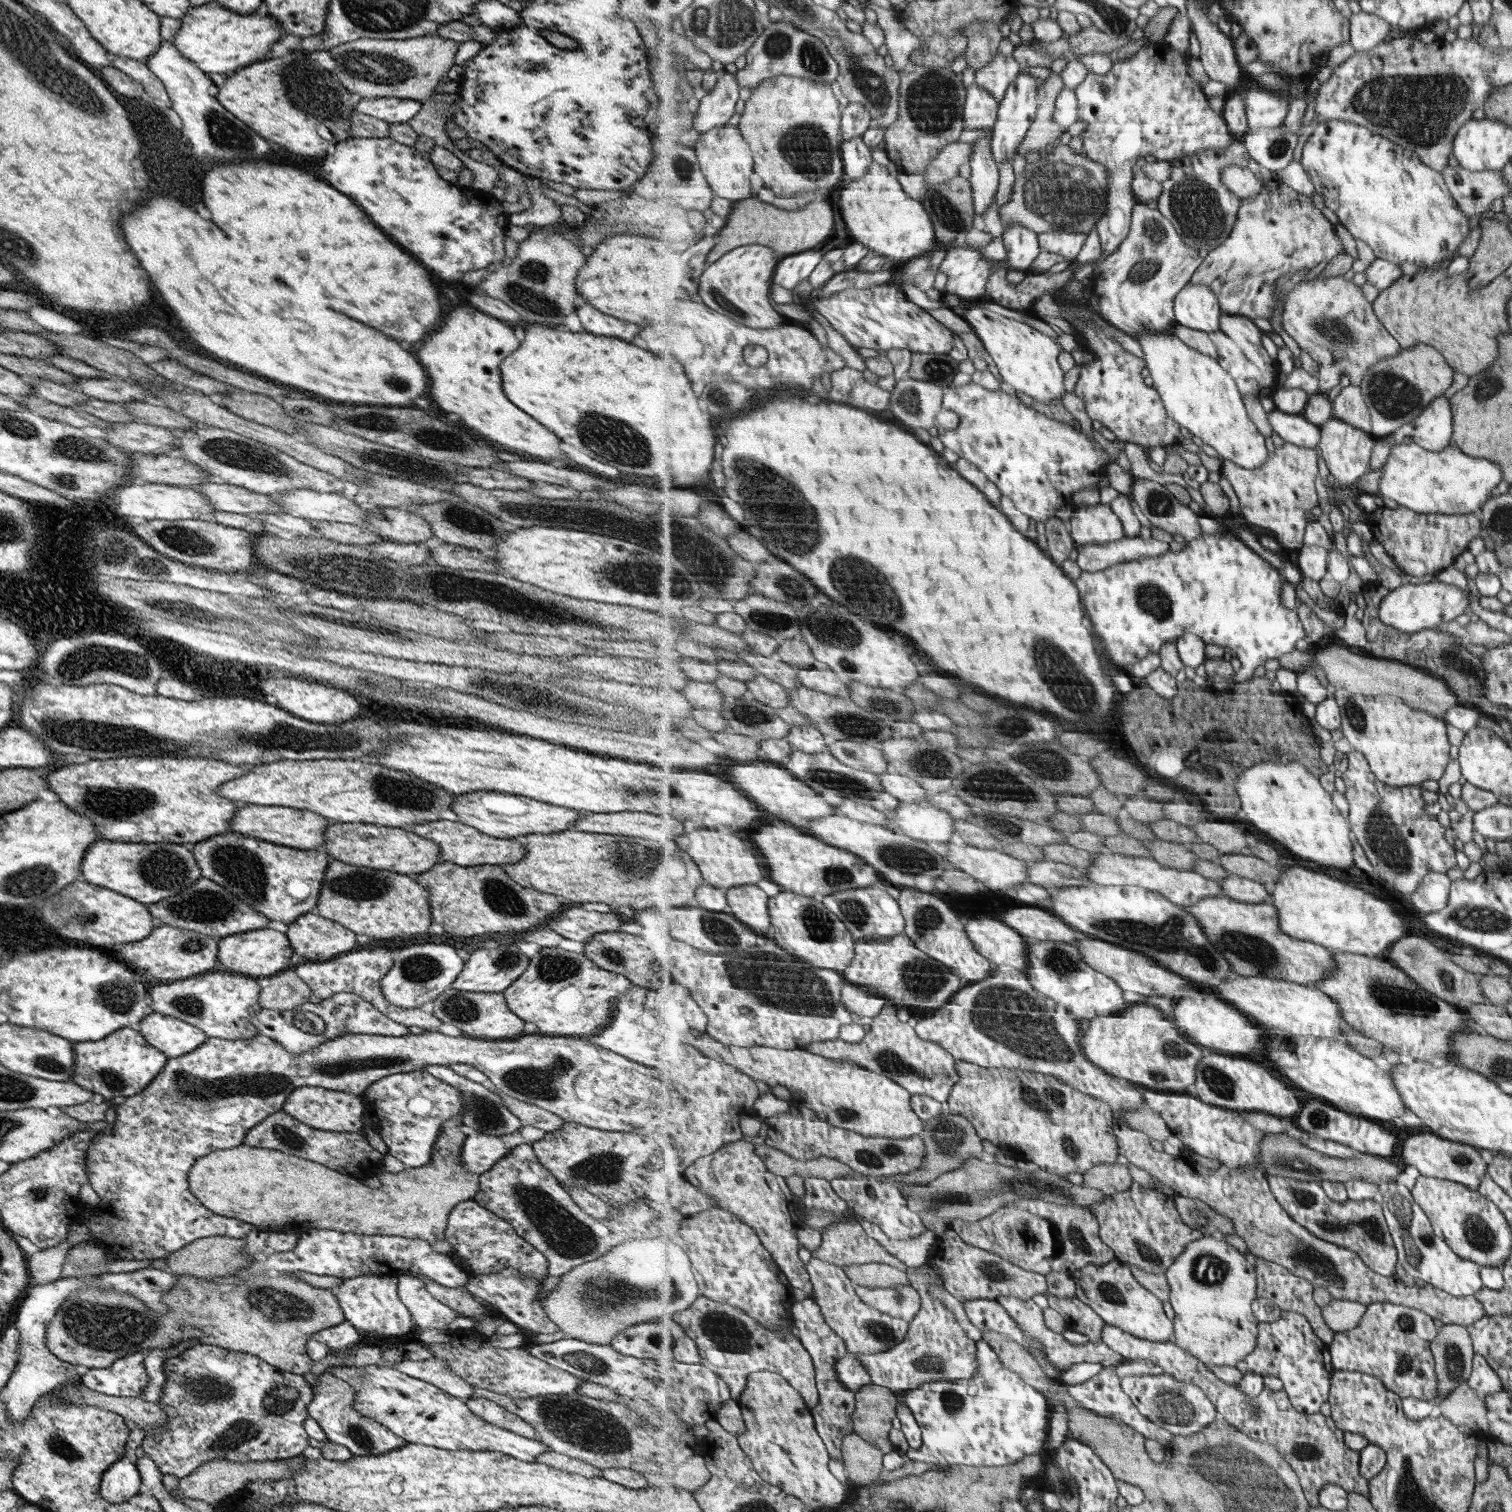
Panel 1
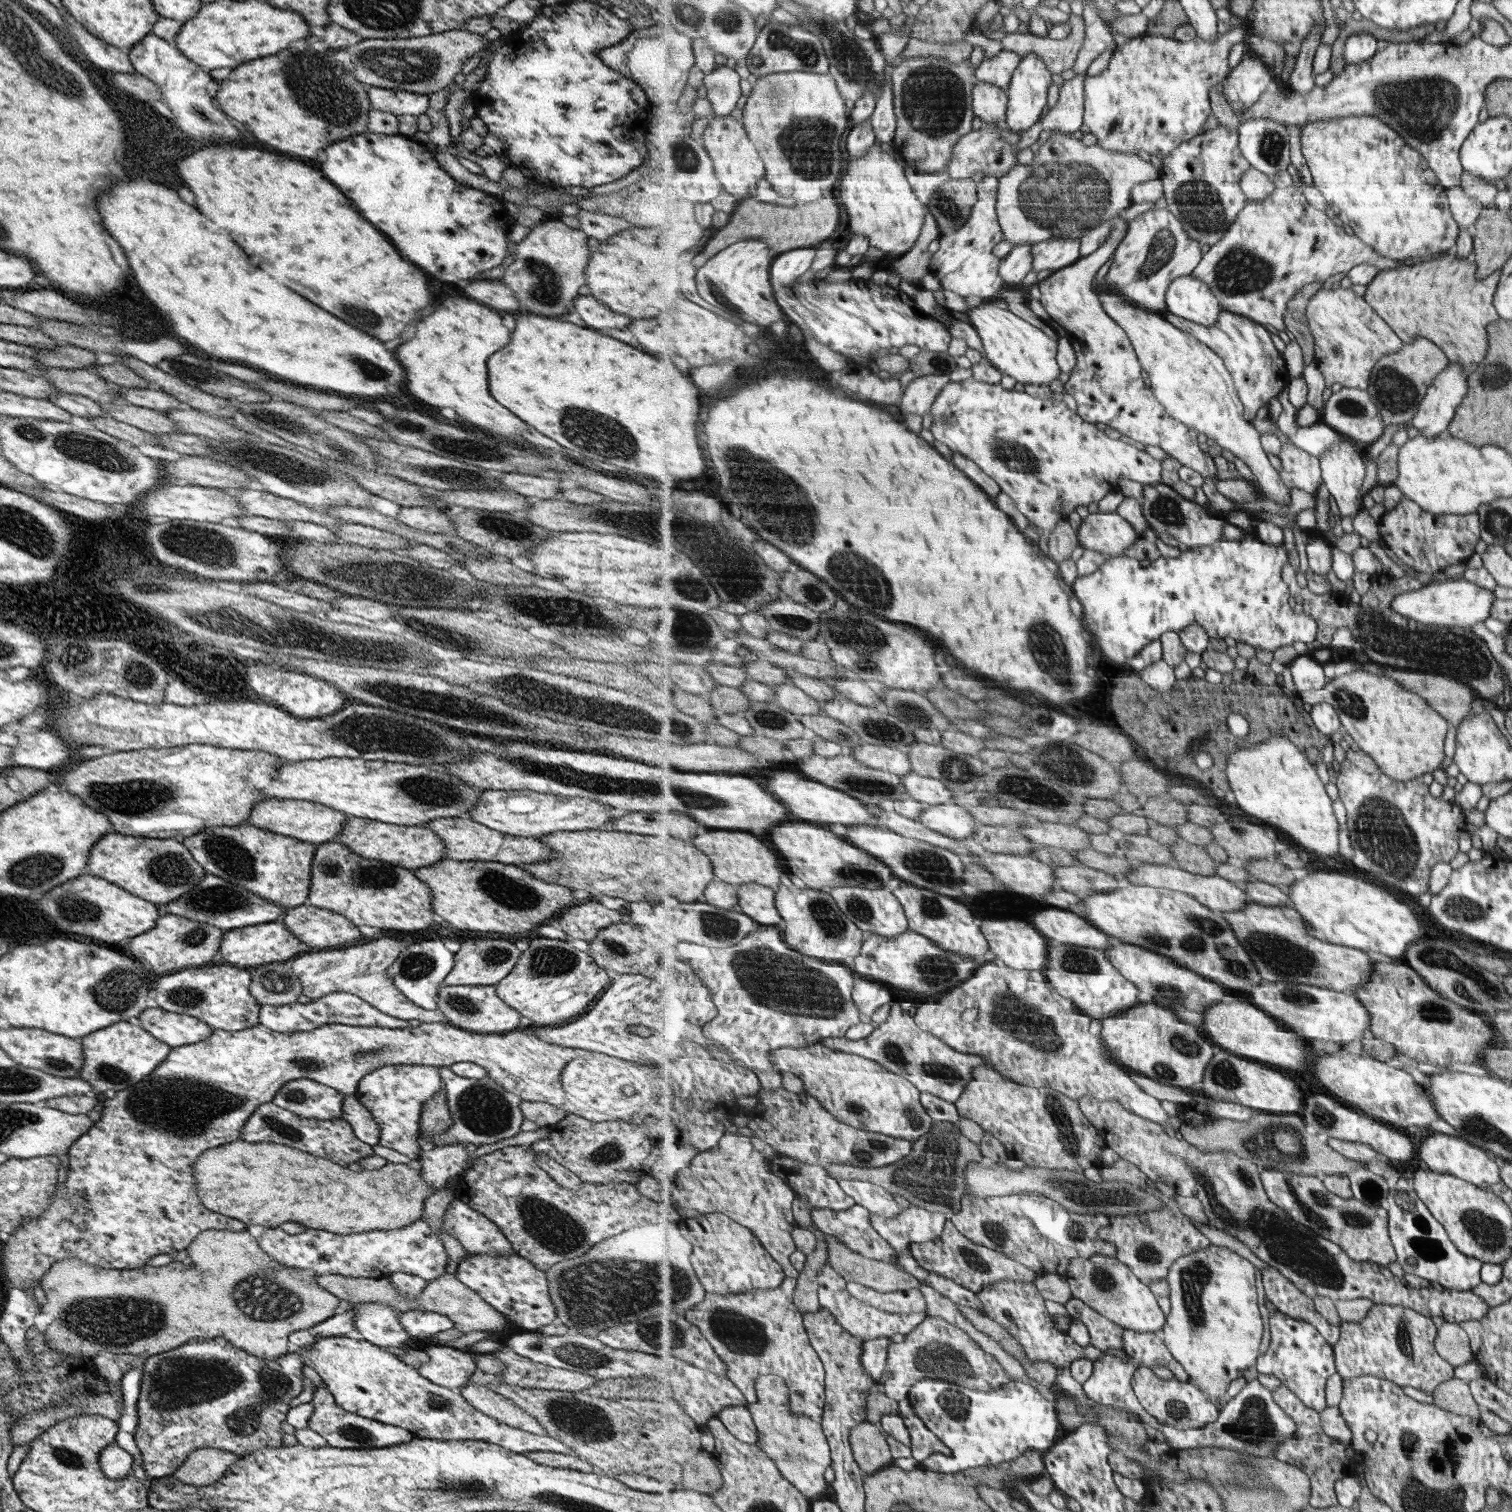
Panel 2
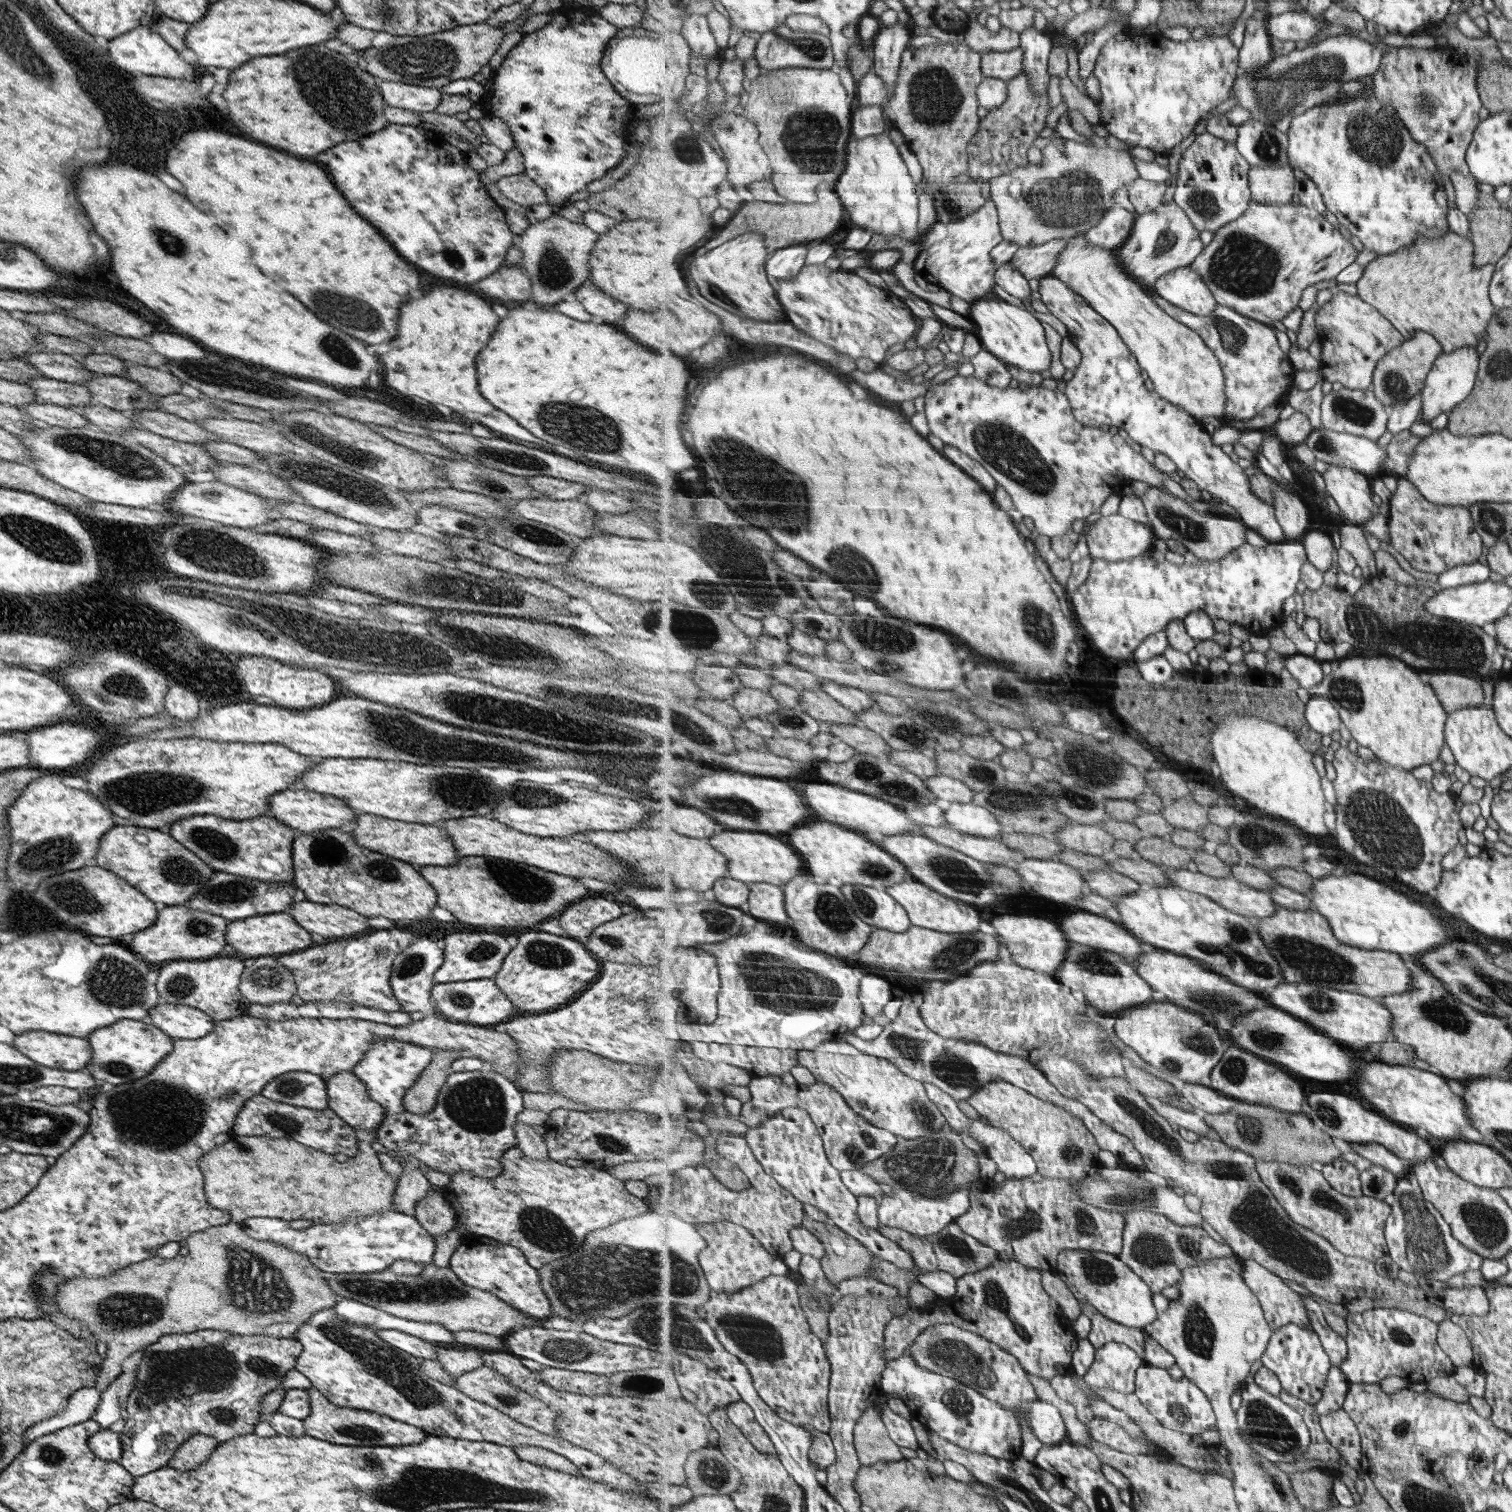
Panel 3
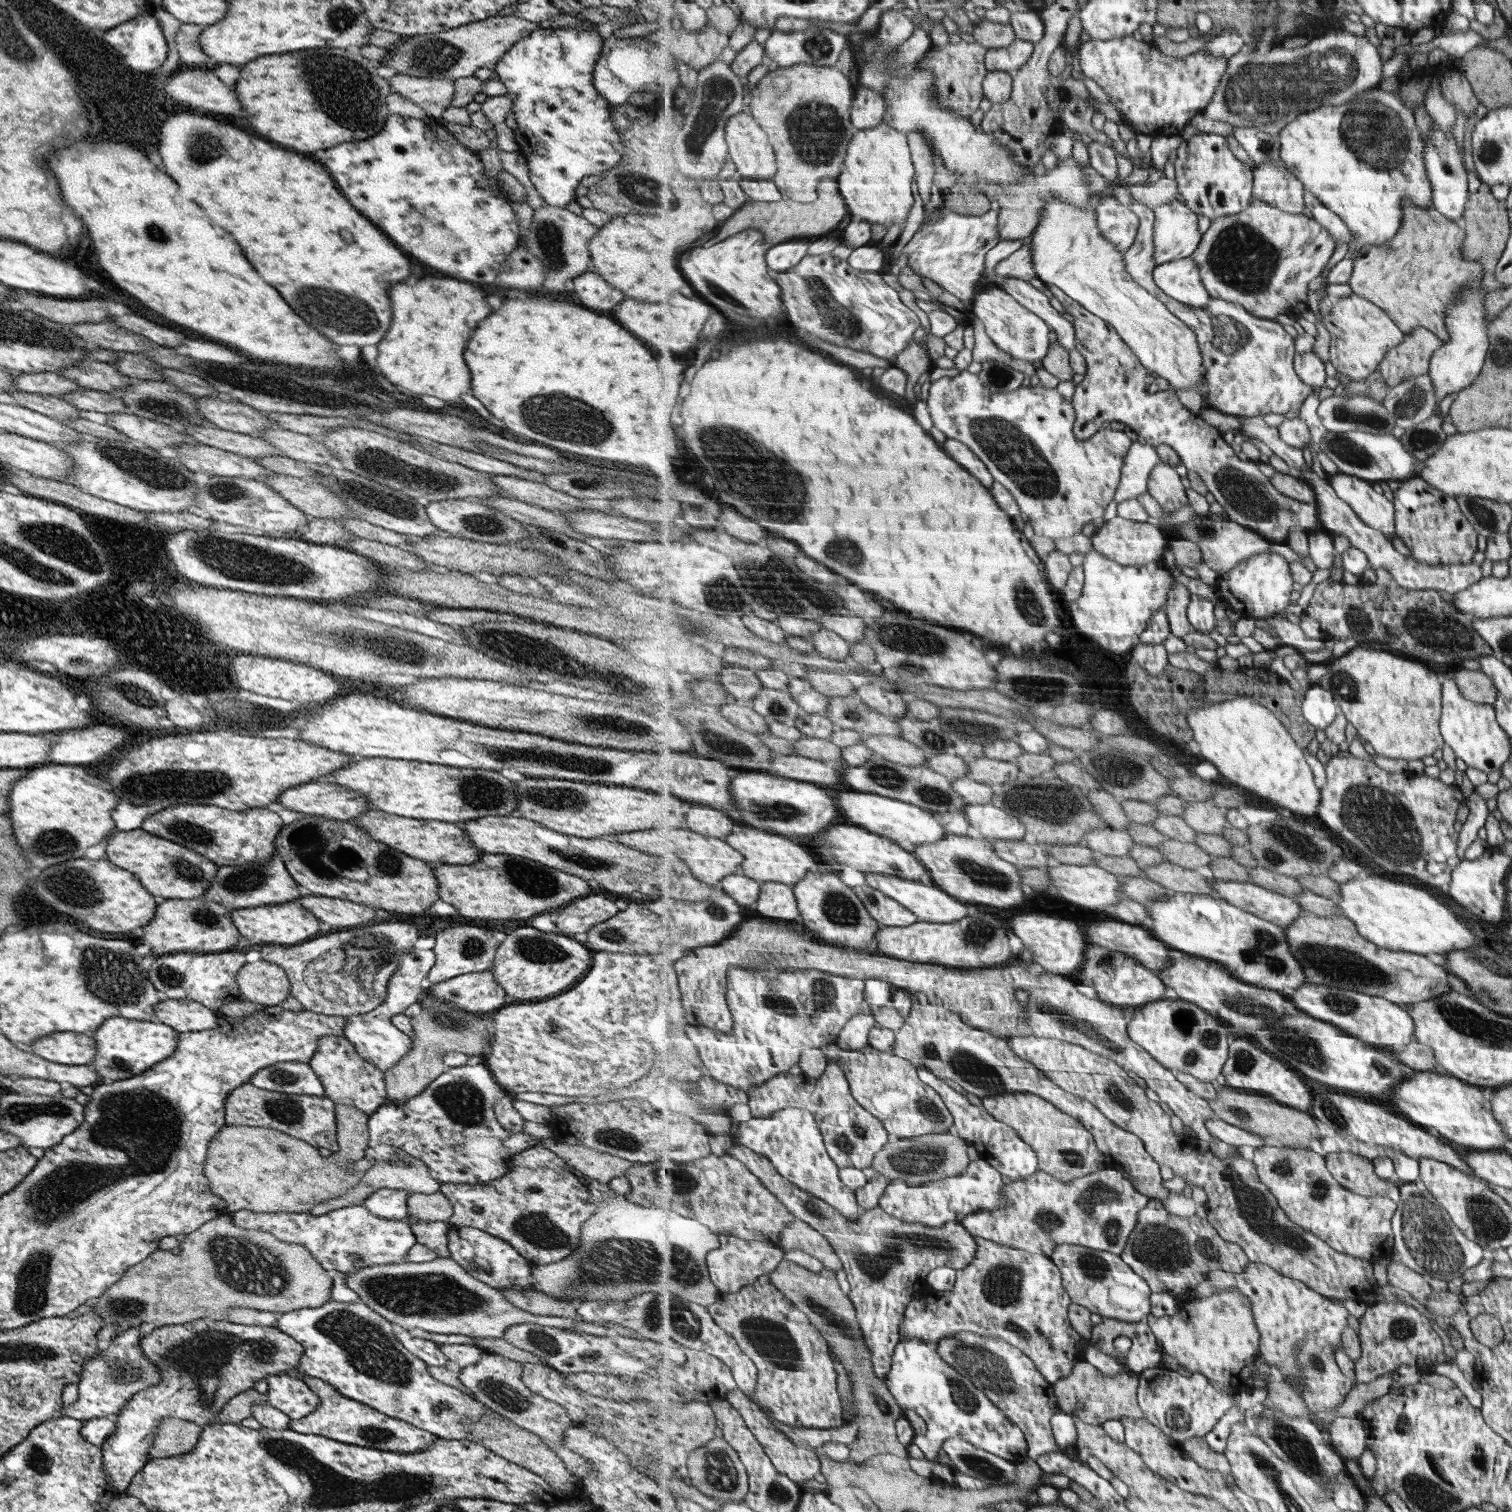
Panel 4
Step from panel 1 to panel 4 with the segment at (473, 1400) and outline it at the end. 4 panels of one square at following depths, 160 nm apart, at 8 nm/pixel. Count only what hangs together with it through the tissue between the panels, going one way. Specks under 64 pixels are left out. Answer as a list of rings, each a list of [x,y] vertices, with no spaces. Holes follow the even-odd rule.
[[[484,1352],[481,1360],[477,1360],[474,1364],[462,1368],[458,1372],[458,1379],[465,1388],[470,1390],[470,1394],[475,1400],[483,1403],[515,1426],[538,1436],[541,1442],[561,1460],[565,1468],[573,1476],[579,1478],[580,1483],[583,1482],[583,1478],[592,1470],[592,1466],[586,1458],[576,1455],[562,1445],[562,1432],[572,1425],[571,1419],[566,1415],[566,1410],[555,1401],[552,1402],[529,1391],[520,1381],[520,1372],[522,1372],[522,1367],[519,1366],[519,1363]]]

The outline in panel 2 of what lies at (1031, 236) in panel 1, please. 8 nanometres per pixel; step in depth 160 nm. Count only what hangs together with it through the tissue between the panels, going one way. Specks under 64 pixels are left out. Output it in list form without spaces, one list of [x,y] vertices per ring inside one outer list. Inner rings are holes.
[[[1017,244],[1008,256],[1000,260],[1000,275],[1008,286],[1018,286],[1033,271],[1033,244]]]

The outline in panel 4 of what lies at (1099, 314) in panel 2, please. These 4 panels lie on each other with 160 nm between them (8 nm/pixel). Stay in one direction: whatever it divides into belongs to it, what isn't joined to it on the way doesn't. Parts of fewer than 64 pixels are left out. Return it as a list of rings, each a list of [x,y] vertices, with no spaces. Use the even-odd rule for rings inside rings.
[[[1053,284],[1049,290],[1073,316],[1078,351],[1088,362],[1084,379],[1077,384],[1072,404],[1077,411],[1074,432],[1086,440],[1099,432],[1103,422],[1113,420],[1129,426],[1147,444],[1172,446],[1187,470],[1198,472],[1211,494],[1222,506],[1229,520],[1245,525],[1272,542],[1285,543],[1294,526],[1319,528],[1323,526],[1320,508],[1283,494],[1269,476],[1265,476],[1257,462],[1241,460],[1233,446],[1225,442],[1223,433],[1181,404],[1175,388],[1154,389],[1155,375],[1140,361],[1136,352],[1121,338],[1112,324],[1094,315],[1080,302]]]

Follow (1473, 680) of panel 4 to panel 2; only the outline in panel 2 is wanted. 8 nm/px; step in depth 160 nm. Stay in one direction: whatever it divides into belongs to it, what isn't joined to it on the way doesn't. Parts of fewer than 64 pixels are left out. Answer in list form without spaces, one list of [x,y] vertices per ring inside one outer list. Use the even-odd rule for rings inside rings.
[[[1385,670],[1381,676],[1397,680],[1399,684],[1428,700],[1455,727],[1470,714],[1477,699],[1477,694],[1471,687],[1447,676],[1417,674],[1405,670]]]

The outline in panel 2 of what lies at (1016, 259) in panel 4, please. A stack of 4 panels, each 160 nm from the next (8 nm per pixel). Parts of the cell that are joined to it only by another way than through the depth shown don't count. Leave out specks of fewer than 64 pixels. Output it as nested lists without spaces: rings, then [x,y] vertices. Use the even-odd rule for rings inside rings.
[[[1058,237],[1033,245],[1033,271],[1049,270],[1057,272],[1059,269],[1076,264],[1080,256],[1080,238],[1071,239]]]

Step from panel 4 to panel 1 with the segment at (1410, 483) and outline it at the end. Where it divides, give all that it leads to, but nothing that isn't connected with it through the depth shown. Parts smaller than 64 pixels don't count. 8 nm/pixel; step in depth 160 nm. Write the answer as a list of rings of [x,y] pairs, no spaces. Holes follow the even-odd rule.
[[[1406,506],[1396,509],[1378,507],[1369,514],[1369,527],[1373,538],[1380,542],[1395,564],[1411,576],[1437,575],[1451,566],[1467,551],[1471,540],[1481,534],[1482,517],[1480,513],[1448,515],[1445,513],[1418,513]]]

